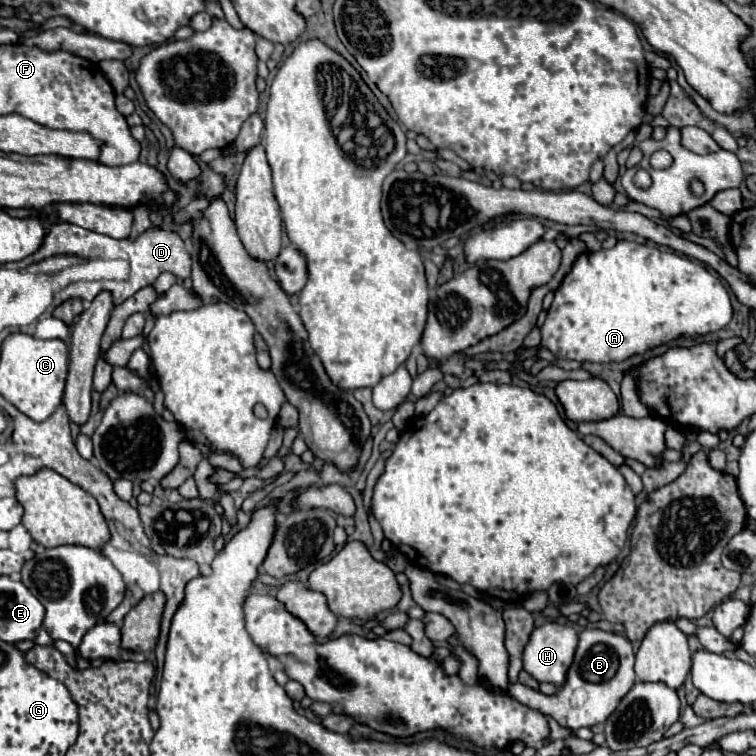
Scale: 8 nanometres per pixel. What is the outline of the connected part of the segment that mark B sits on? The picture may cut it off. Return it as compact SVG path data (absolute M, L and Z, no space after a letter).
M584 629L580 633L580 643L576 647L574 663L568 669L566 683L562 685L562 689L558 689L556 695L546 697L540 691L532 691L530 687L520 683L508 685L508 693L522 705L548 713L562 727L576 731L580 727L594 727L598 723L604 723L614 713L622 697L630 691L634 681L636 675L632 643L618 633L606 633L602 629Z

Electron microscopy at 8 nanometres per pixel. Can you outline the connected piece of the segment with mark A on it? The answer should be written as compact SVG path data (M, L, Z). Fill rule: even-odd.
M618 241L612 249L598 253L582 253L554 293L552 307L542 325L540 347L552 351L558 359L612 363L626 361L632 355L644 355L664 343L686 337L696 339L724 329L732 319L730 297L720 283L702 263L680 257L672 251L640 245L632 241Z

